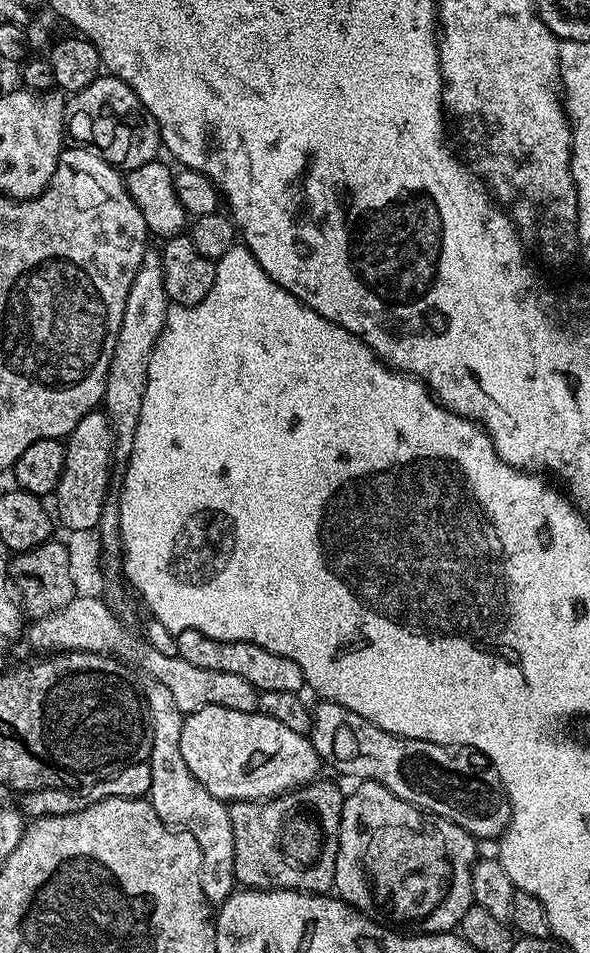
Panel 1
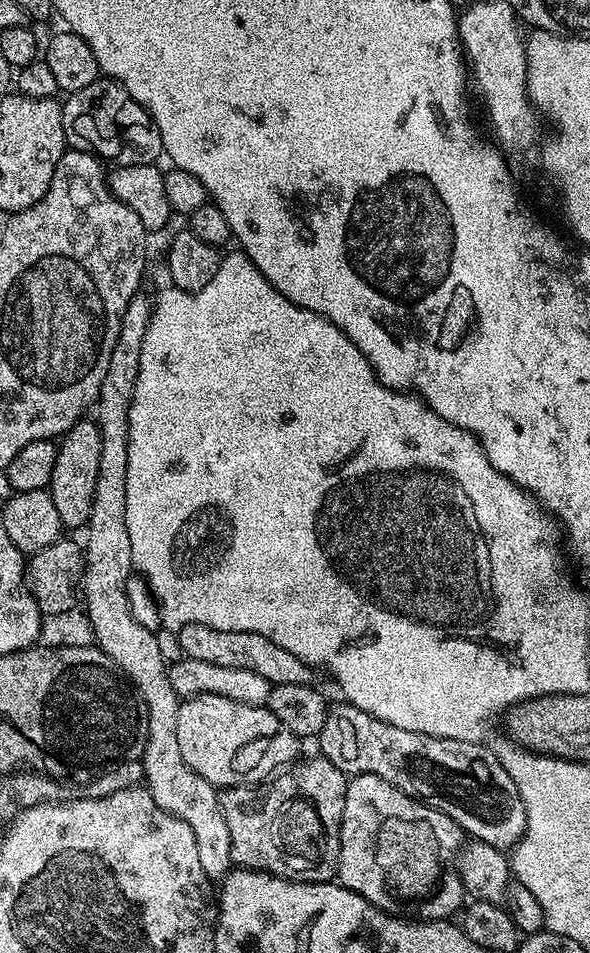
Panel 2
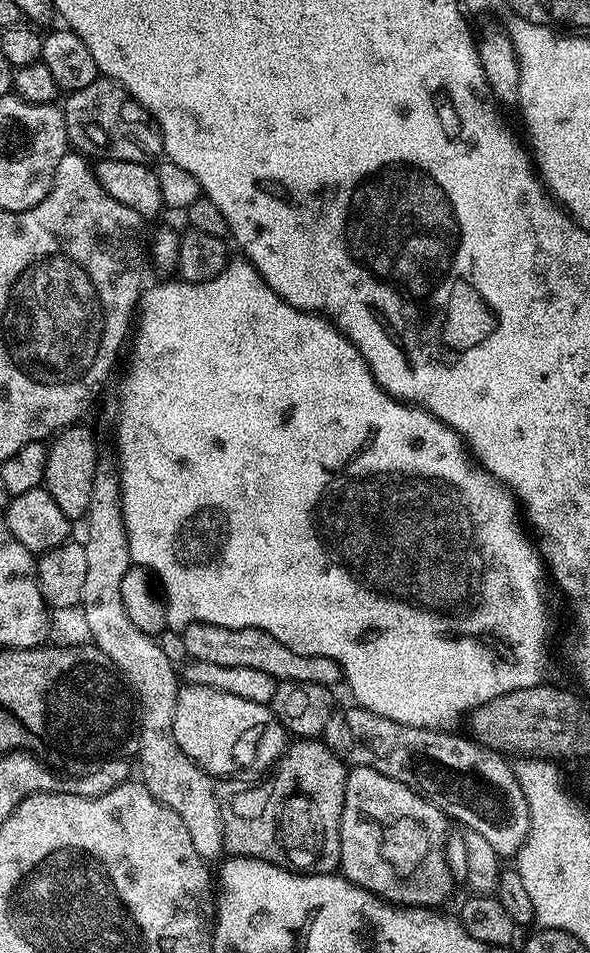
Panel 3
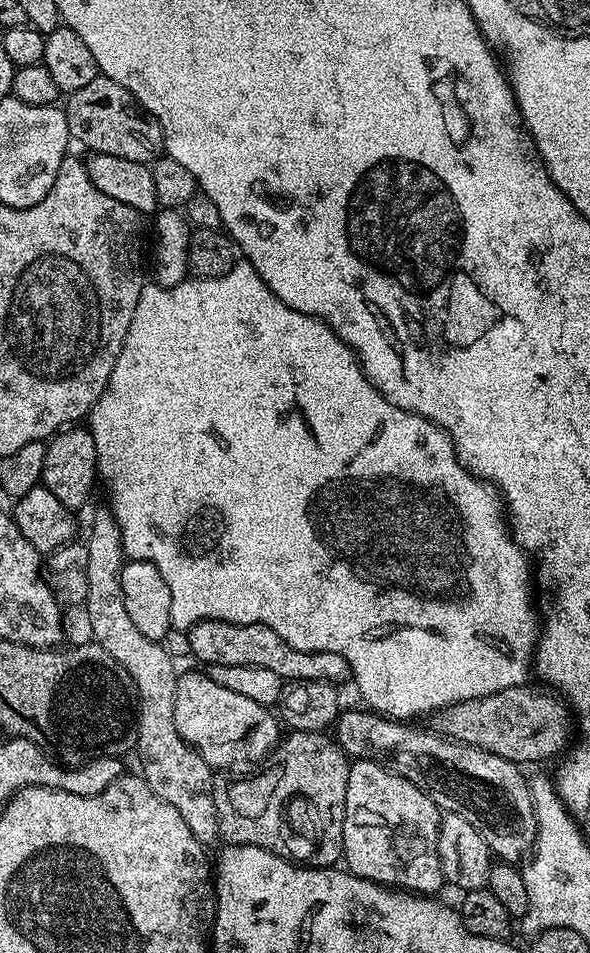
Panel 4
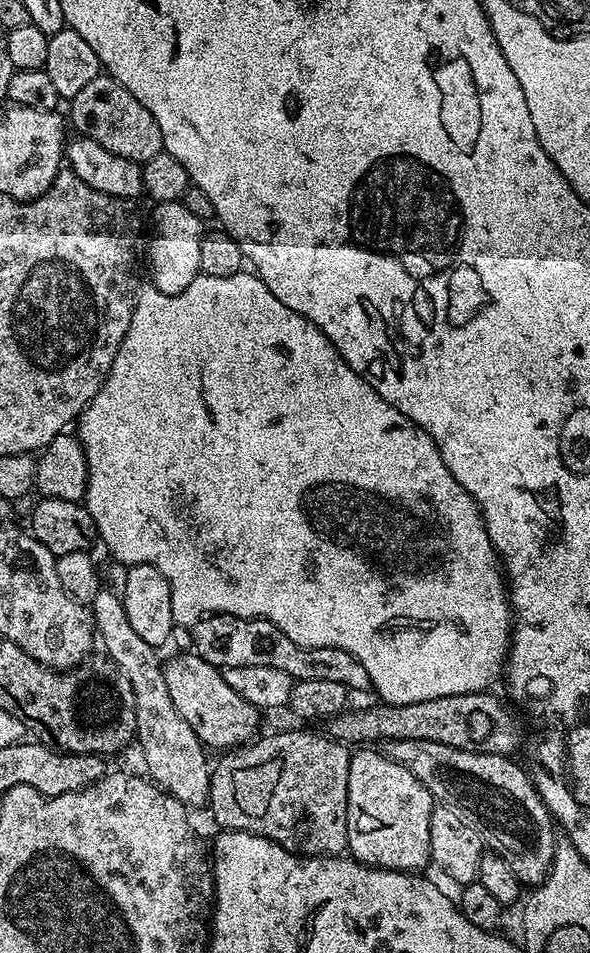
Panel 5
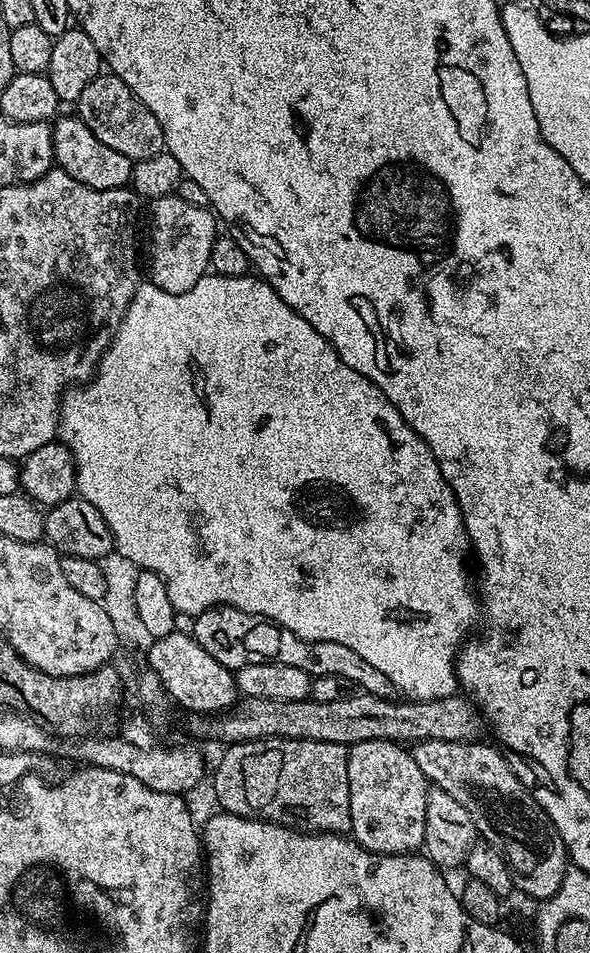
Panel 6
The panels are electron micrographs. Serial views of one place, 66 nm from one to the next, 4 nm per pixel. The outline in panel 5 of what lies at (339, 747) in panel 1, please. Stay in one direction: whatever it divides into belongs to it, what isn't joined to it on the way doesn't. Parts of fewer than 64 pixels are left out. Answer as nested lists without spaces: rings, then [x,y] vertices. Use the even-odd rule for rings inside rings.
[[[390,740],[383,745],[382,751],[385,756],[406,766],[406,770],[410,770],[422,786],[432,789],[441,801],[467,814],[480,831],[485,845],[506,858],[521,885],[539,886],[547,880],[558,843],[557,829],[552,813],[532,784],[531,776],[521,765],[519,768],[515,764],[515,759],[421,740]]]

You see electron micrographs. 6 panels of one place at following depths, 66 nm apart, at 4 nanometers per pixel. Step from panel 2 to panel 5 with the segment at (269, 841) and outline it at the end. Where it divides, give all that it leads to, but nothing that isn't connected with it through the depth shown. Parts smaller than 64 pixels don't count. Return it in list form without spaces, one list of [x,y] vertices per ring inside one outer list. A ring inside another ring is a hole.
[[[276,732],[225,751],[211,769],[208,804],[224,830],[253,832],[270,838],[288,852],[306,856],[339,856],[348,846],[348,779],[350,748],[327,734]]]

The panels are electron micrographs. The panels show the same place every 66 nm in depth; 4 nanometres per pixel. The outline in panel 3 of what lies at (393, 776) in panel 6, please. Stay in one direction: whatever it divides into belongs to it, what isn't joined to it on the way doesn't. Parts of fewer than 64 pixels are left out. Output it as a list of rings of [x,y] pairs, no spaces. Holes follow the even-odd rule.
[[[352,768],[349,771],[340,819],[339,871],[351,884],[357,884],[381,900],[402,908],[439,909],[454,889],[448,865],[449,837],[450,821],[444,812],[402,782],[386,778],[386,774],[378,774],[378,770],[369,768]]]

